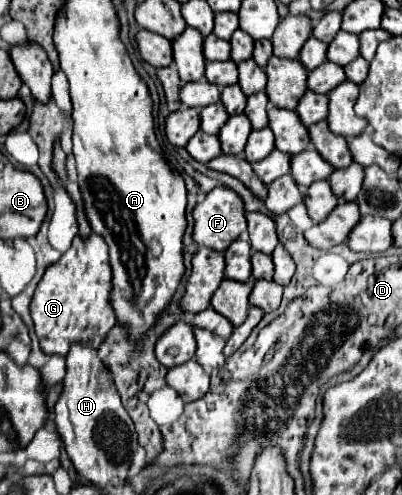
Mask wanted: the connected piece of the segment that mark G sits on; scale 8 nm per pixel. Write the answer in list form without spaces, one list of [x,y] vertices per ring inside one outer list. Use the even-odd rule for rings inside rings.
[[[90,234],[86,240],[76,236],[72,248],[62,254],[58,262],[46,268],[30,302],[30,312],[42,352],[66,358],[72,344],[98,350],[108,332],[118,322],[110,306],[110,288],[112,268],[108,262],[106,242],[98,234]]]

